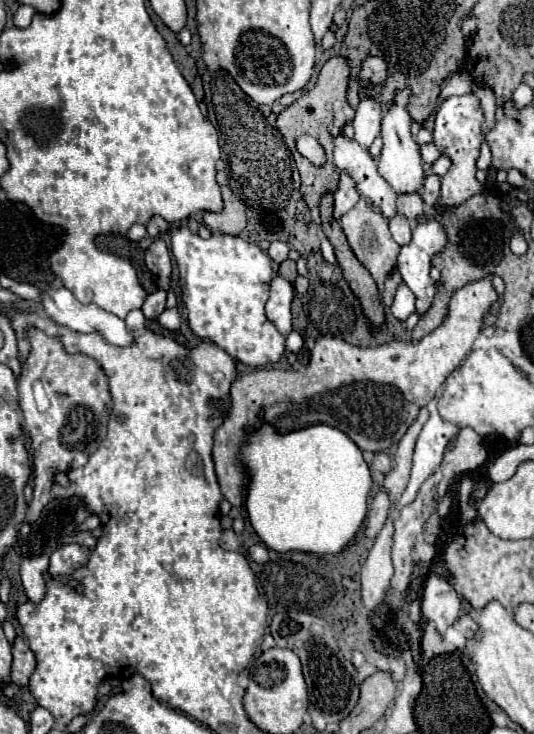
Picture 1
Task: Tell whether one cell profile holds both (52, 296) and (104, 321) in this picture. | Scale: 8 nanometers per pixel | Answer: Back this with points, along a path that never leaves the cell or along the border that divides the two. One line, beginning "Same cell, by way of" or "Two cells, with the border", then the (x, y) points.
Same cell, by way of (57, 297)

